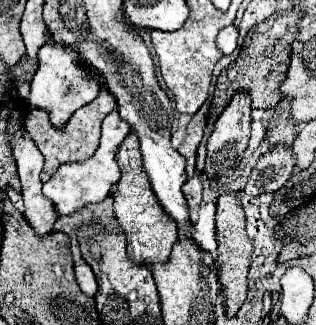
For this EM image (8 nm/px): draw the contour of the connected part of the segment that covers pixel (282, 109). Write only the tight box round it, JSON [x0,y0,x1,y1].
[265,100,297,148]

